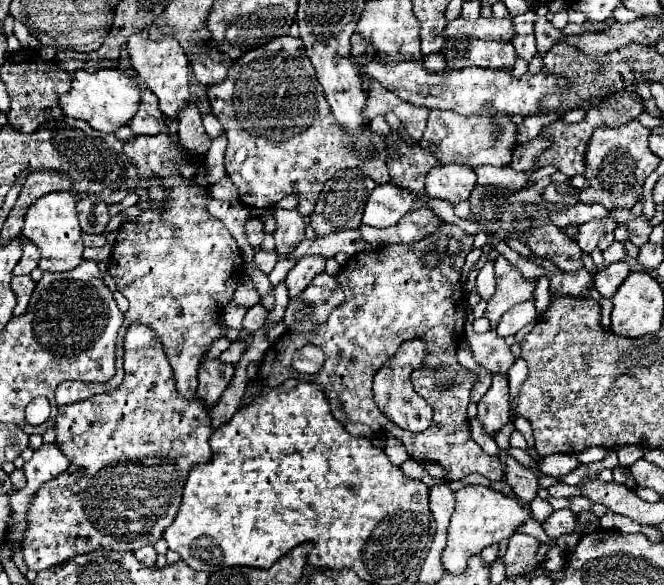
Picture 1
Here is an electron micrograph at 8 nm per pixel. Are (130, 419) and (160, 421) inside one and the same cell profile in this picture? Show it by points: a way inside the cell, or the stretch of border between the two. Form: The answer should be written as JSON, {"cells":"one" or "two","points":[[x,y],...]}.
{"cells":"one","points":[[145,422]]}

